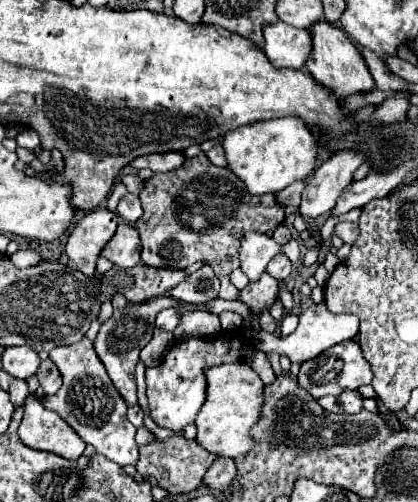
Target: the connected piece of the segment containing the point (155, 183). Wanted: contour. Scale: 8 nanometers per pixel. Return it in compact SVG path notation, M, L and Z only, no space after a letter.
M205 153L187 159L179 169L155 173L145 181L139 199L145 211L135 223L141 235L141 261L161 269L187 269L195 263L205 263L213 267L221 281L221 299L235 299L239 295L229 275L239 267L239 243L243 235L249 231L269 235L285 219L275 195L249 195L245 183L229 167L209 163Z

